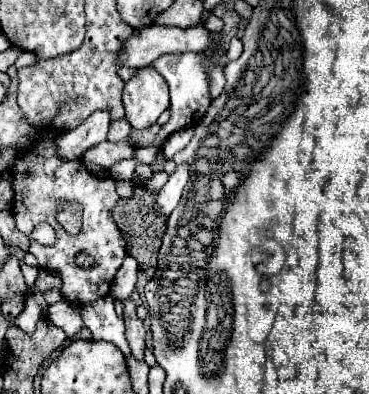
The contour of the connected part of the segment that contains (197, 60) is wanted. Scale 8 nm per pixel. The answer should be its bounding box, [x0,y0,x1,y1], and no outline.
[134,46,226,164]

